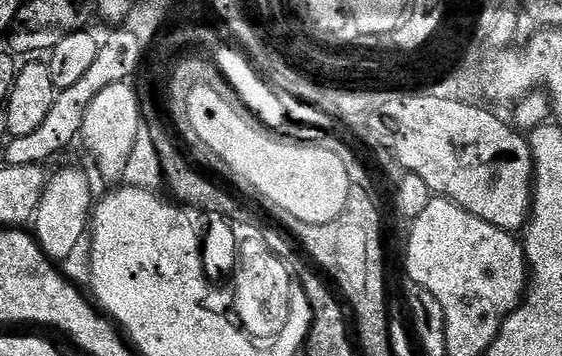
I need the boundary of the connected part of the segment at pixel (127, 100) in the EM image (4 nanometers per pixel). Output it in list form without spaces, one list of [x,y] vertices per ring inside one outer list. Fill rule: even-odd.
[[[130,82],[112,84],[112,88],[104,88],[92,105],[88,107],[88,116],[84,116],[84,128],[80,138],[90,149],[98,170],[106,178],[121,179],[125,172],[125,165],[132,155],[133,145],[136,144],[137,129],[143,121],[138,102],[138,90]]]

